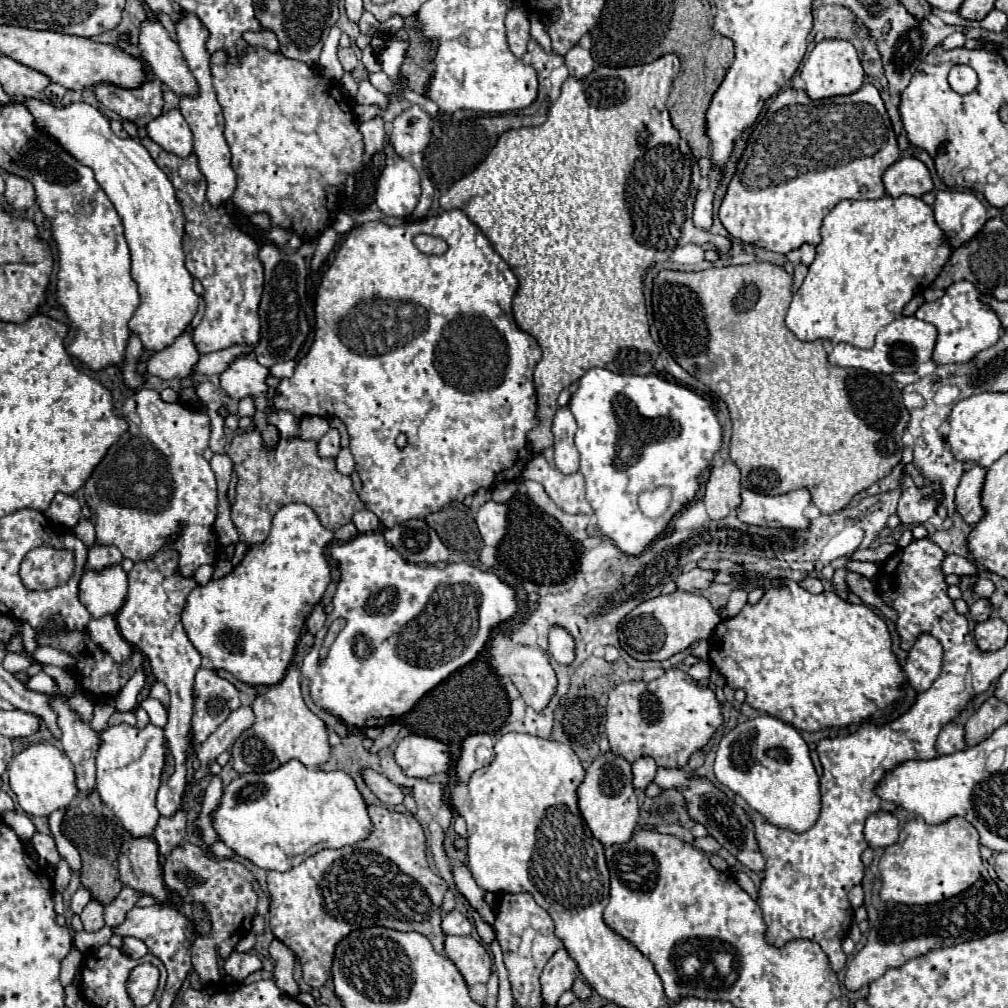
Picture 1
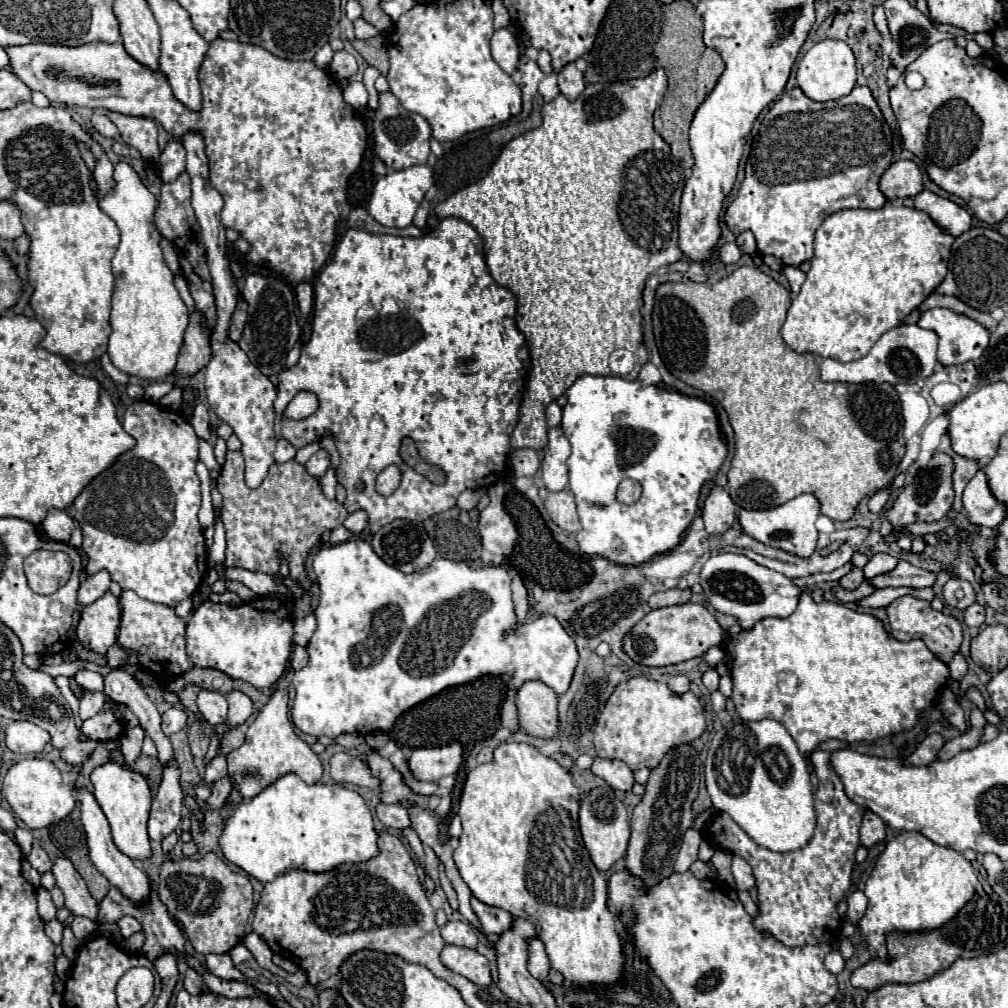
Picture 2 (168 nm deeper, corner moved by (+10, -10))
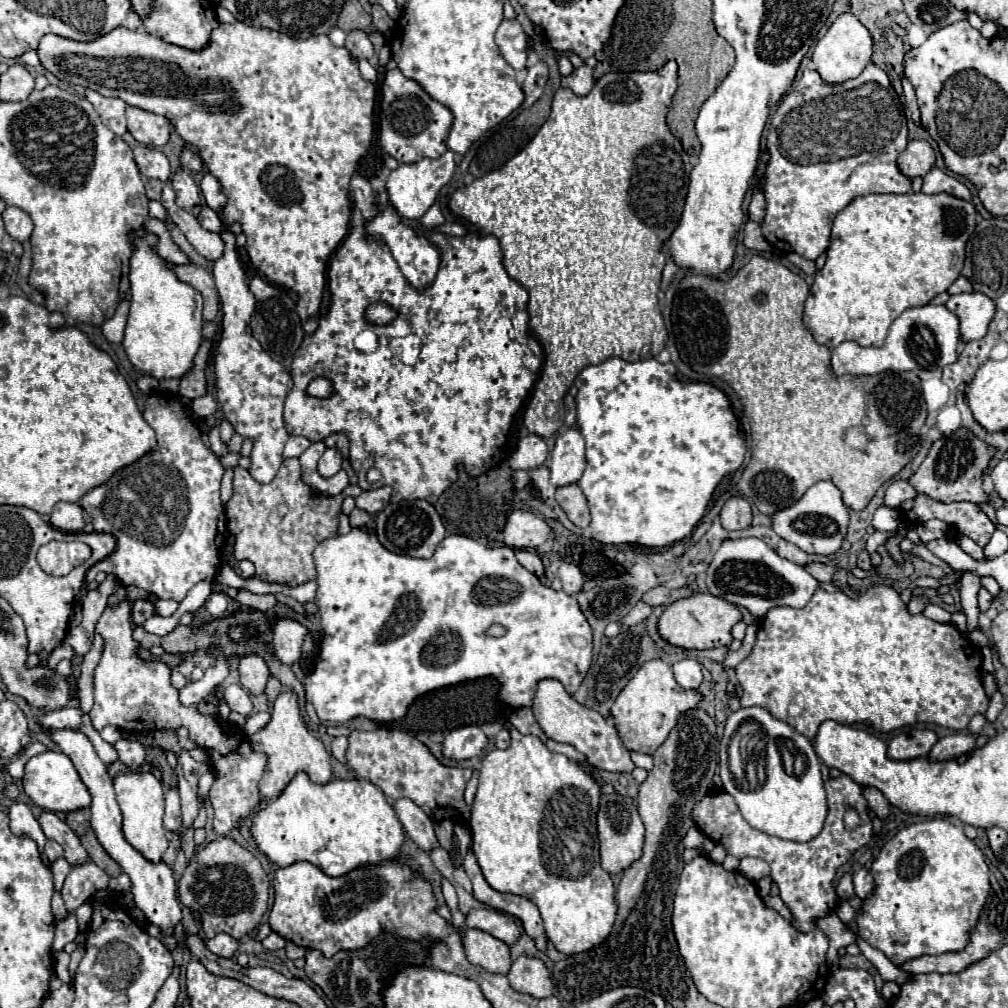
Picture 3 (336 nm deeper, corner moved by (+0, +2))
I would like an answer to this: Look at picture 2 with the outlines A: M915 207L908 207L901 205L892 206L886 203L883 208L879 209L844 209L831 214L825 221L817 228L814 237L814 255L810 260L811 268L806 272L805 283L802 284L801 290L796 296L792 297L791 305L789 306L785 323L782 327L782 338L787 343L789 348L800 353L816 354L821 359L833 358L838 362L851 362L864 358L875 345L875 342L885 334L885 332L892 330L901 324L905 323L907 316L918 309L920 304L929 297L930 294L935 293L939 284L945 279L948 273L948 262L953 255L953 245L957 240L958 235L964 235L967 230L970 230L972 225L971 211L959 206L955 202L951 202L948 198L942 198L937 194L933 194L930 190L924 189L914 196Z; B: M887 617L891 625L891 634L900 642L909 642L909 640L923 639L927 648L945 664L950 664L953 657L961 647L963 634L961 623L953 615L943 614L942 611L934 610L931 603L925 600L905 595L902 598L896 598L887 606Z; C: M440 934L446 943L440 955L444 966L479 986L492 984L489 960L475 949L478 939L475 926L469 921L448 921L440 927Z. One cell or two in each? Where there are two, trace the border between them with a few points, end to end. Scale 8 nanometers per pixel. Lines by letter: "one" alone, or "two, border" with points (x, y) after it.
A: two, border (914, 207), (924, 211), (956, 238)
B: one
C: two, border (446, 945), (463, 945), (474, 949)

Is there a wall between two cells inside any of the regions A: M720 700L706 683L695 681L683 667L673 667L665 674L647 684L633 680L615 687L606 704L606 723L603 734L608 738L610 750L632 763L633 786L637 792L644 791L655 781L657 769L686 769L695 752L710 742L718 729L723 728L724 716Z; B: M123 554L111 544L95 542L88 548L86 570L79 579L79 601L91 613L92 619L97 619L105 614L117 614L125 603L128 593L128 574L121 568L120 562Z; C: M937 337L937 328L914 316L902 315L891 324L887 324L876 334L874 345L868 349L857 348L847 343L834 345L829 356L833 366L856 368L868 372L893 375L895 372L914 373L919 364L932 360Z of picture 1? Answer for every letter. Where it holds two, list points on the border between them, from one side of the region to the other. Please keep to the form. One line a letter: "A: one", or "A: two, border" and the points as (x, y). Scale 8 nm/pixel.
A: two, border (631, 762), (641, 756), (648, 755), (658, 766)
B: two, border (119, 563), (113, 563), (101, 569), (86, 568)
C: one

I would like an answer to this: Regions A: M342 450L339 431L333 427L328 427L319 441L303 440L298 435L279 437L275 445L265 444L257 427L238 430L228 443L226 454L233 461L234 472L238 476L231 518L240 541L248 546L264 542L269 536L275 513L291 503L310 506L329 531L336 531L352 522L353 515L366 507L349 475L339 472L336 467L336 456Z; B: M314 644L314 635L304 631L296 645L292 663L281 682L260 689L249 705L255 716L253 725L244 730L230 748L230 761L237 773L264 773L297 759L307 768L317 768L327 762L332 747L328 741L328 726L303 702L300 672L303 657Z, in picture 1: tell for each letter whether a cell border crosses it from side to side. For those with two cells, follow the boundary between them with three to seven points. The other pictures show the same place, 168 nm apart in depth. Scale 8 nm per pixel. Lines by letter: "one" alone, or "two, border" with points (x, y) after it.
A: two, border (318, 441), (317, 452), (322, 457), (335, 457)
B: one

